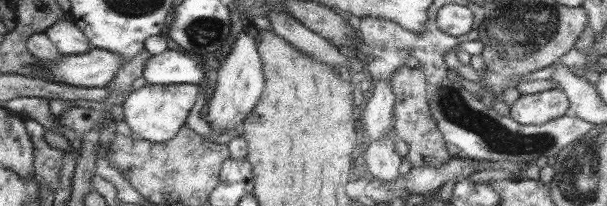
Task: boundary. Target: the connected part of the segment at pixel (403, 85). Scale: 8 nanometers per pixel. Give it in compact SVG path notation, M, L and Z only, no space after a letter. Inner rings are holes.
M410 66L396 67L395 73L389 82L394 96L394 109L392 109L393 129L408 147L404 161L408 161L411 167L436 167L444 165L451 157L446 151L446 143L442 138L442 133L438 130L428 102L428 83L425 75L418 69Z

